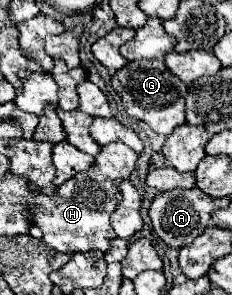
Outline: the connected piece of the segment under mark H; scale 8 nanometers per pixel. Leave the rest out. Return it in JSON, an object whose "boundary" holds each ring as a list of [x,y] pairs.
{"boundary":[[[122,142],[106,144],[100,156],[96,156],[92,168],[64,182],[52,198],[40,196],[40,200],[32,200],[32,204],[40,204],[40,208],[36,208],[36,212],[32,214],[36,224],[40,224],[44,232],[44,242],[50,248],[64,254],[76,254],[88,250],[106,252],[112,236],[116,236],[110,224],[110,216],[116,210],[116,204],[120,204],[120,190],[116,188],[116,184],[120,184],[120,180],[126,180],[130,176],[136,158],[138,154]]]}

